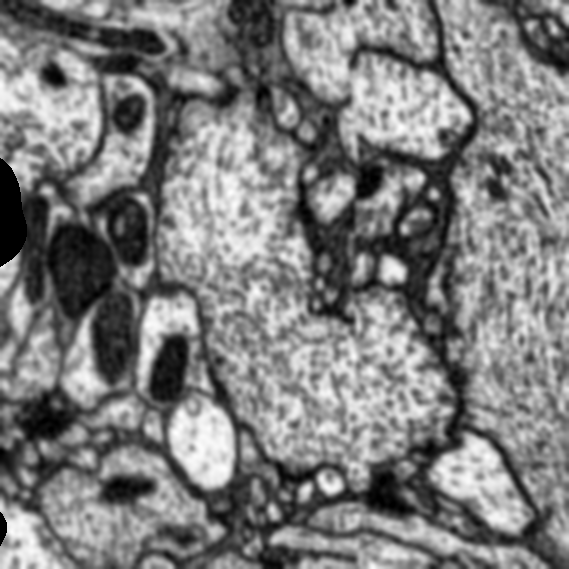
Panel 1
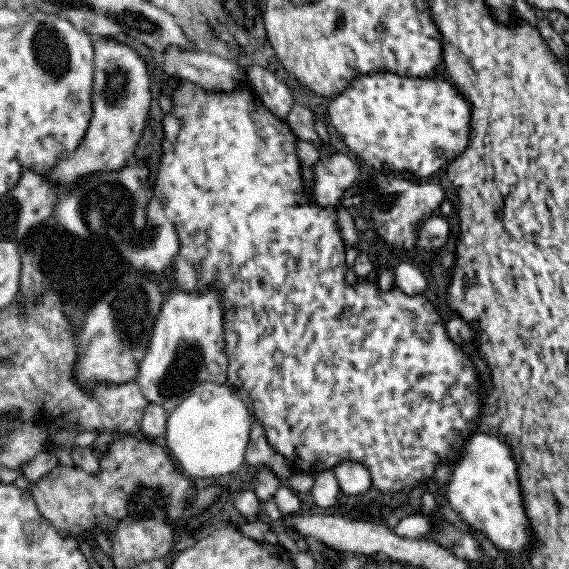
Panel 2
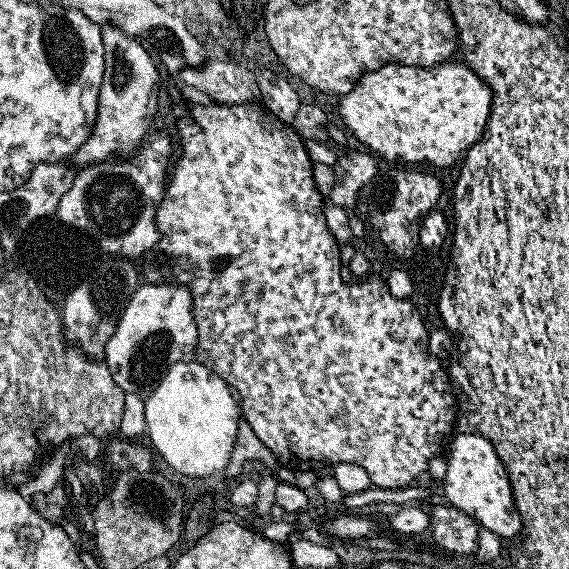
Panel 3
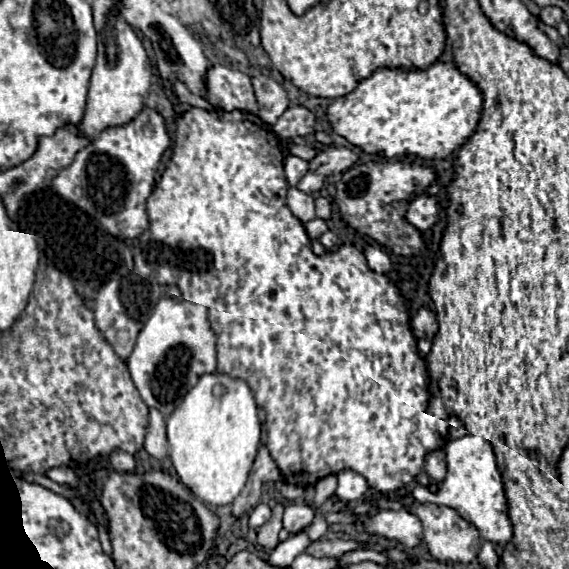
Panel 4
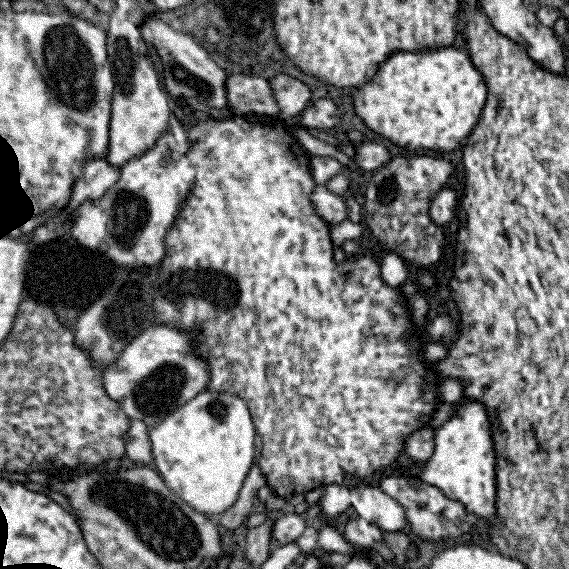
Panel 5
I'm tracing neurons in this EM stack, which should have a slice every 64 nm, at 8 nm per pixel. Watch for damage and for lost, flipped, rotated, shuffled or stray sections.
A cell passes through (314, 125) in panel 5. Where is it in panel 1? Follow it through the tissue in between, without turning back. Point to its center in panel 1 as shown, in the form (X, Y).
(306, 132)

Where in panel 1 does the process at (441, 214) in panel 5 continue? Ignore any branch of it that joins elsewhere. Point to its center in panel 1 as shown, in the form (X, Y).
(421, 217)

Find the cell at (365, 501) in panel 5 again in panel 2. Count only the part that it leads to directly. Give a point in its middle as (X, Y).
(414, 527)

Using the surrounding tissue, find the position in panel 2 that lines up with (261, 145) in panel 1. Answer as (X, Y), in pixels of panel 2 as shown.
(256, 122)

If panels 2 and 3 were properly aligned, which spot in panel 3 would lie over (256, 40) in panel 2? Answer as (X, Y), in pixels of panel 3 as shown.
(257, 43)

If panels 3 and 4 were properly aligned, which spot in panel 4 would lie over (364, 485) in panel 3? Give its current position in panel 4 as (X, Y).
(363, 487)

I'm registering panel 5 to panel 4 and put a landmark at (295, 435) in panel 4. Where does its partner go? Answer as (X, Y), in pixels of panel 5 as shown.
(282, 450)

